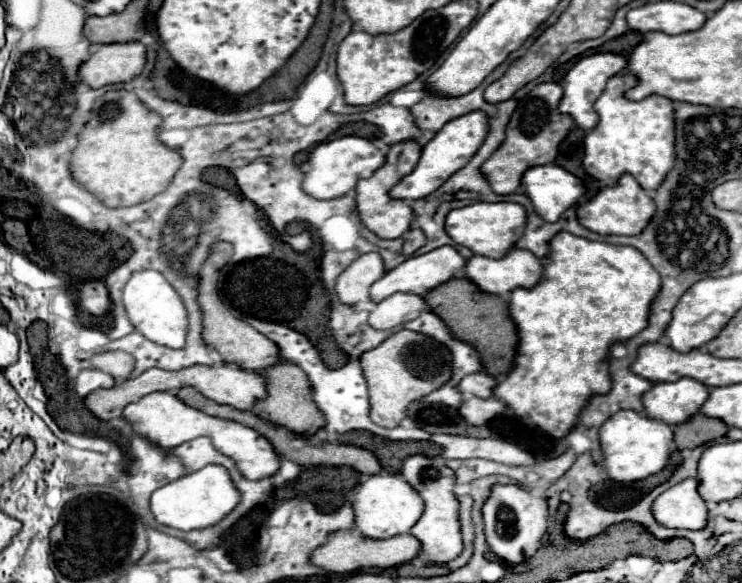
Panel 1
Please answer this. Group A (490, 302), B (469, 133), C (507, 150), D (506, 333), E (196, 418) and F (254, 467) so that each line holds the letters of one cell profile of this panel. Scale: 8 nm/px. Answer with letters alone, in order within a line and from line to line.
A D
B
C
E F

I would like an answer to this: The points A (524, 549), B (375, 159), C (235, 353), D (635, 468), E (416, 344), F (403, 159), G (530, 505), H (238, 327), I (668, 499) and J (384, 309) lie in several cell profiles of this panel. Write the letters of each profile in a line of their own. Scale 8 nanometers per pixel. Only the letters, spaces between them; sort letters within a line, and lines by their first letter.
A G
B
C H
D
E
F
I
J

